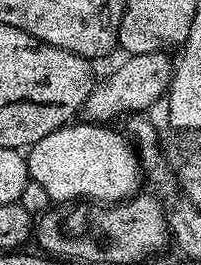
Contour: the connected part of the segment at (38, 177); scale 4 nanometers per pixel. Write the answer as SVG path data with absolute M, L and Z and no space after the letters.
M106 124L74 125L61 126L28 150L26 167L30 169L30 180L48 192L51 203L93 200L98 204L113 204L139 193L138 181L144 167L131 139L125 133L109 130L111 127Z

